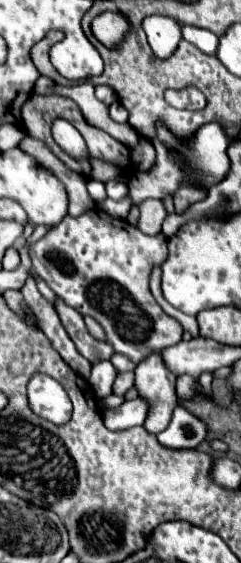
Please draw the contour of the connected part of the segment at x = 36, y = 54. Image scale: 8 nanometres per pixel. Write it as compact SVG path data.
M50 31L34 48L30 51L30 57L38 68L40 75L45 75L53 79L56 83L61 85L72 85L74 82L62 78L61 75L56 72L52 62L50 62L50 48L57 42L64 38L63 33L60 31Z

